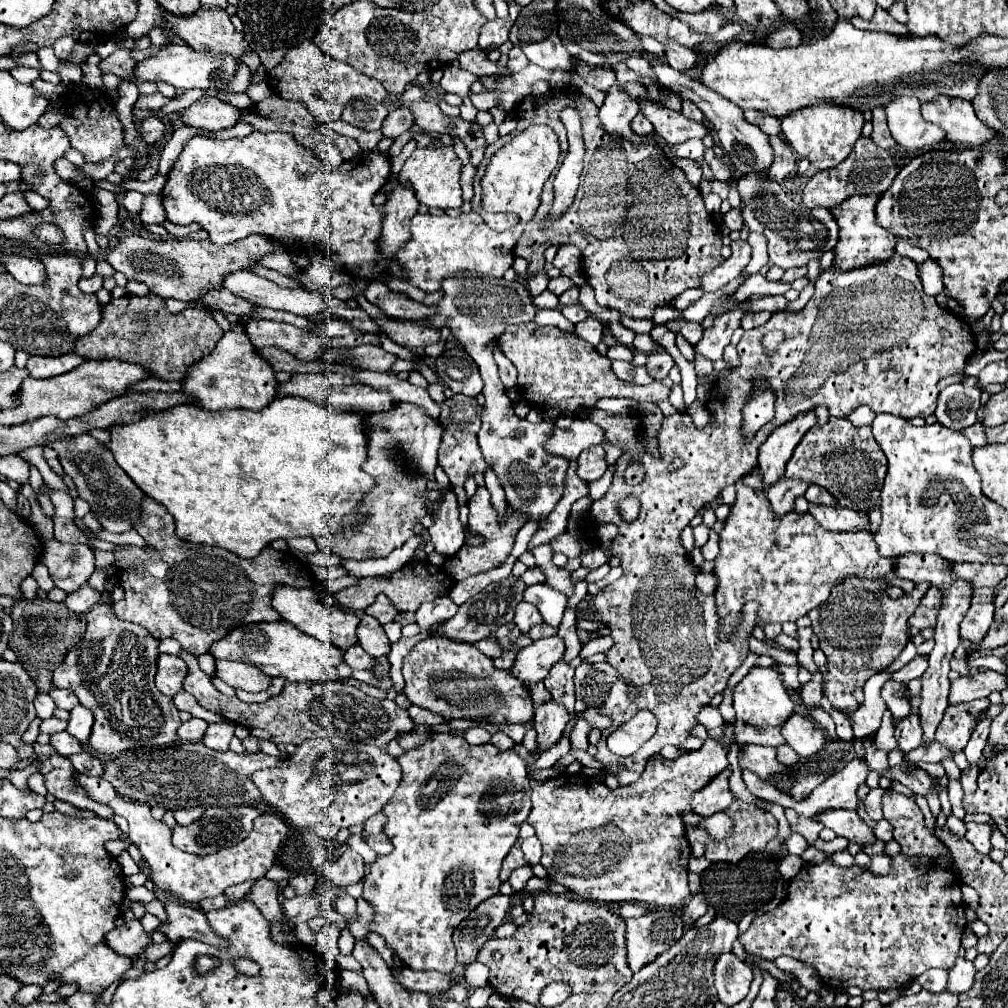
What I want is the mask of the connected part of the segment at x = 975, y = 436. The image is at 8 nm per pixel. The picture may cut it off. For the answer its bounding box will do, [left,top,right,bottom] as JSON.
[964,423,988,447]

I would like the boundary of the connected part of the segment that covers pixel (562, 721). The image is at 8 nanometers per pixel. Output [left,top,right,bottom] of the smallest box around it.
[534,699,570,751]

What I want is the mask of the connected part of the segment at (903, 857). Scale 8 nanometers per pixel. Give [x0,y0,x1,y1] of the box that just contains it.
[738,789,966,991]

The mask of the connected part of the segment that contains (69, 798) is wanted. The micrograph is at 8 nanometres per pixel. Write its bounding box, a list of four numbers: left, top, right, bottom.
[44,755,112,817]

